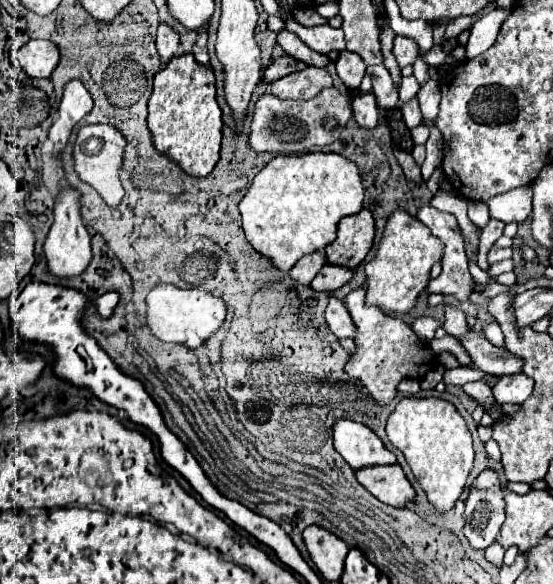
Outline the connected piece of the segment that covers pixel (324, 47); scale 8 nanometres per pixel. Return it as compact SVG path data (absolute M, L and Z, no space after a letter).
M293 18L285 20L285 28L293 34L297 34L311 50L321 52L321 54L329 54L331 50L345 50L345 40L343 40L343 30L341 28L333 28L329 24L323 26L301 26L297 24Z

